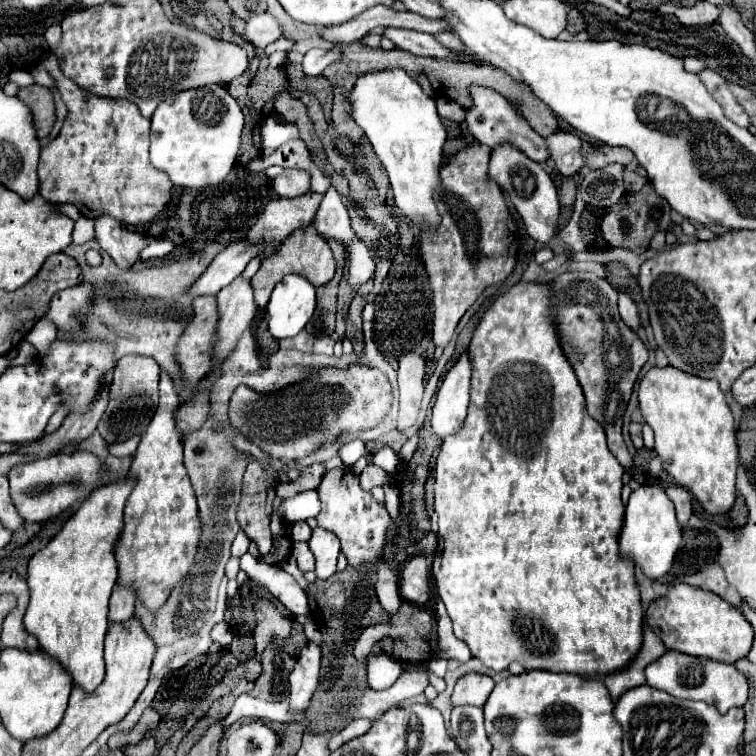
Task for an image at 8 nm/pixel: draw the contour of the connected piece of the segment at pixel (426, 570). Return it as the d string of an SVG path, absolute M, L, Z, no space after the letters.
M412 556L400 572L400 594L408 602L426 604L430 598L430 566L428 558Z

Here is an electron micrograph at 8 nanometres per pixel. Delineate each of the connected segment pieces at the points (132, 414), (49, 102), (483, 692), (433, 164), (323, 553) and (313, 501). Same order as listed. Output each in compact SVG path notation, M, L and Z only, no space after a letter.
M128 354L120 358L114 372L114 382L110 386L110 402L98 424L98 432L108 444L124 442L132 436L142 436L146 432L158 406L158 380L160 366L152 356Z
M26 86L18 92L18 98L32 106L34 110L34 126L38 138L46 138L56 122L56 104L54 104L54 94L46 86Z
M468 672L462 674L454 686L452 692L452 704L472 704L472 706L484 706L490 692L494 688L494 680L480 672Z
M402 68L370 70L358 76L348 100L352 104L354 122L364 130L388 172L402 218L416 230L436 228L440 216L432 194L438 186L438 170L442 166L442 148L446 142L446 128L436 112L436 102Z
M316 528L312 532L312 538L308 540L310 550L316 558L316 576L326 580L336 572L336 560L340 554L340 542L336 538L336 534L332 534L330 530L324 528Z
M316 490L310 492L300 492L294 498L288 498L280 504L278 516L282 522L298 522L298 520L308 520L314 518L320 512L320 496Z

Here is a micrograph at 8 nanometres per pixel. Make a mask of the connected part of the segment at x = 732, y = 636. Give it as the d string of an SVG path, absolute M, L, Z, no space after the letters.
M674 584L664 596L652 600L646 610L646 622L652 632L662 640L666 650L678 650L690 656L716 658L718 662L734 664L748 654L752 644L752 626L738 608L710 590L694 588L688 584Z

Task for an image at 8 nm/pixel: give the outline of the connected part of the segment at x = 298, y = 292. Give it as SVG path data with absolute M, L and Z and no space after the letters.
M300 274L284 276L266 306L268 330L274 338L296 336L312 318L316 310L316 290Z

